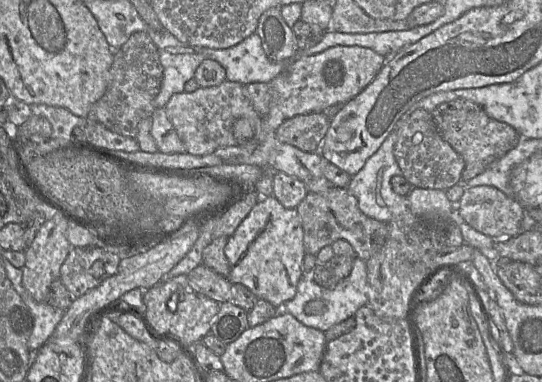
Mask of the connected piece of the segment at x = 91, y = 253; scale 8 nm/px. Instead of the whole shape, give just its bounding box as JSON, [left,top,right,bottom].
[60,247,121,298]

